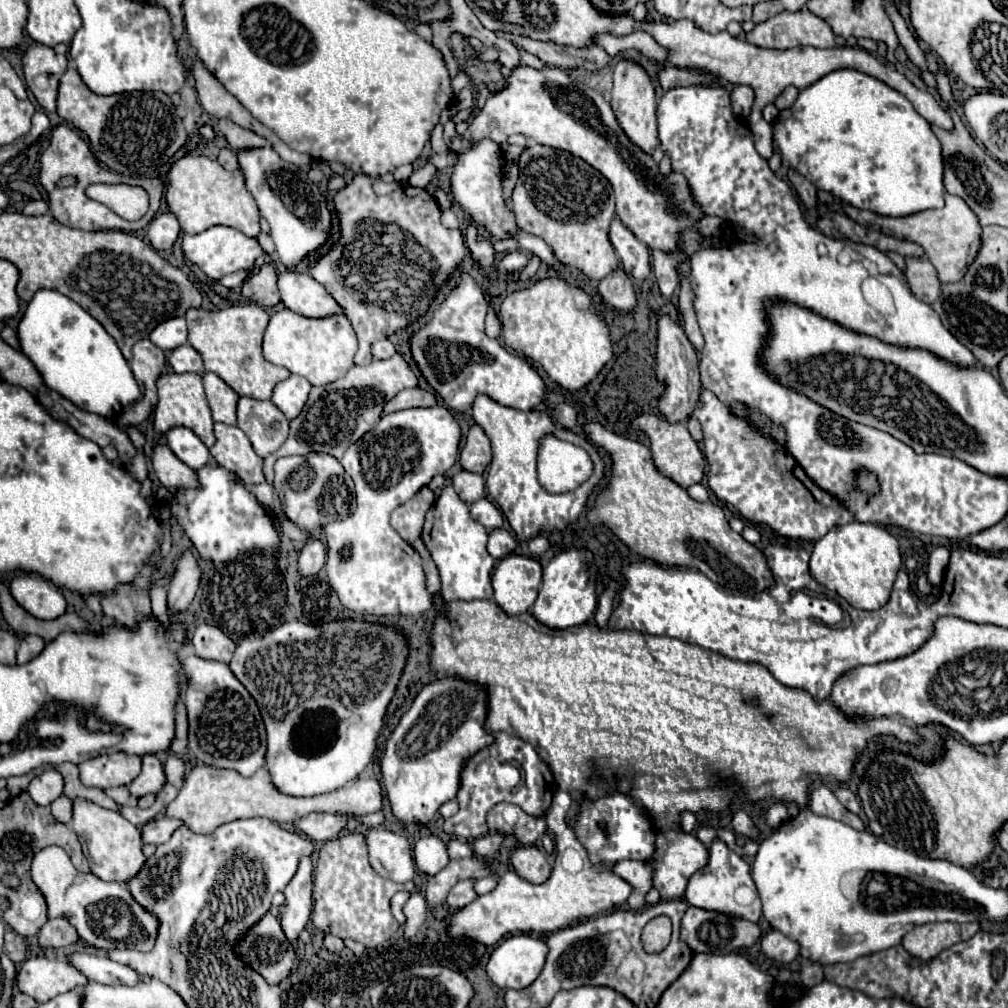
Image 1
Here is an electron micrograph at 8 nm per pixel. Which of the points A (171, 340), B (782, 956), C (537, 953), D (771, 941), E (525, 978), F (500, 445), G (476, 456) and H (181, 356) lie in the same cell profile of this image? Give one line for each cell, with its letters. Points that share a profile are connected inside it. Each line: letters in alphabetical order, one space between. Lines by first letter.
A
B D
C E
F
G
H

